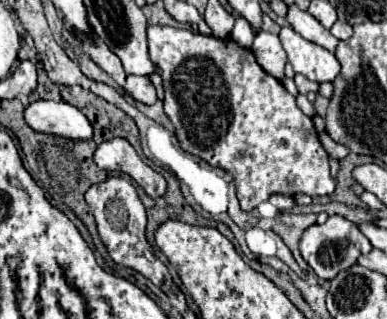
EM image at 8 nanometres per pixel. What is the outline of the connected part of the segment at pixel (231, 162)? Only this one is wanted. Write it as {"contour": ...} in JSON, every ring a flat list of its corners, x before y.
{"contour":[[164,25,148,27,148,49,164,81,164,113,176,127,180,147,234,177,242,211,256,209,274,193,288,197,332,195,334,179,328,167,328,153,318,139,312,119,300,111,296,99,284,85,258,65,250,49,240,47,232,39,218,39]]}

